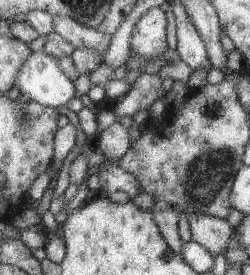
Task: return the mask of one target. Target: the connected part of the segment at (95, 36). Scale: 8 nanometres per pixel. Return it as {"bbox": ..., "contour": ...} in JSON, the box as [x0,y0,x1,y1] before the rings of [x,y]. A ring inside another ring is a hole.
{"bbox":[52,16,110,61],"contour":[[[52,16],[52,29],[75,48],[96,52],[104,61],[104,53],[110,44],[110,35],[95,28],[88,28],[61,16]]]}

